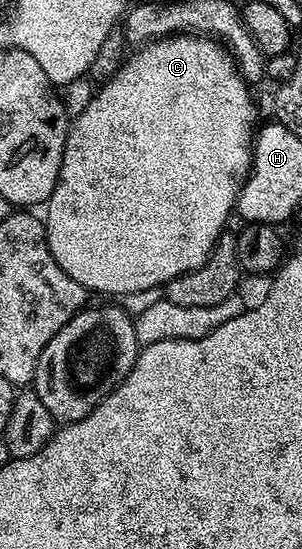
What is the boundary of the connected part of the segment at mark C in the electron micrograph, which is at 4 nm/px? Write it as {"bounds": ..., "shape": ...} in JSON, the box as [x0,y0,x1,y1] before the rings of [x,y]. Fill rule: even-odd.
{"bounds":[43,35,257,295],"shape":[[[173,35],[149,41],[133,53],[136,54],[132,58],[129,56],[108,82],[96,89],[97,93],[89,99],[88,106],[77,117],[75,114],[74,120],[69,124],[68,138],[62,151],[60,178],[56,180],[54,191],[46,202],[48,217],[43,218],[50,255],[54,255],[58,267],[62,267],[62,271],[66,271],[66,275],[70,275],[74,283],[82,283],[82,287],[93,294],[123,295],[160,289],[183,273],[202,267],[202,263],[206,263],[206,259],[216,248],[220,234],[225,232],[227,225],[224,224],[227,223],[228,216],[233,216],[240,186],[244,184],[244,179],[252,168],[252,143],[254,126],[257,124],[256,105],[252,102],[253,90],[241,77],[232,54],[219,41],[204,35]]]}

